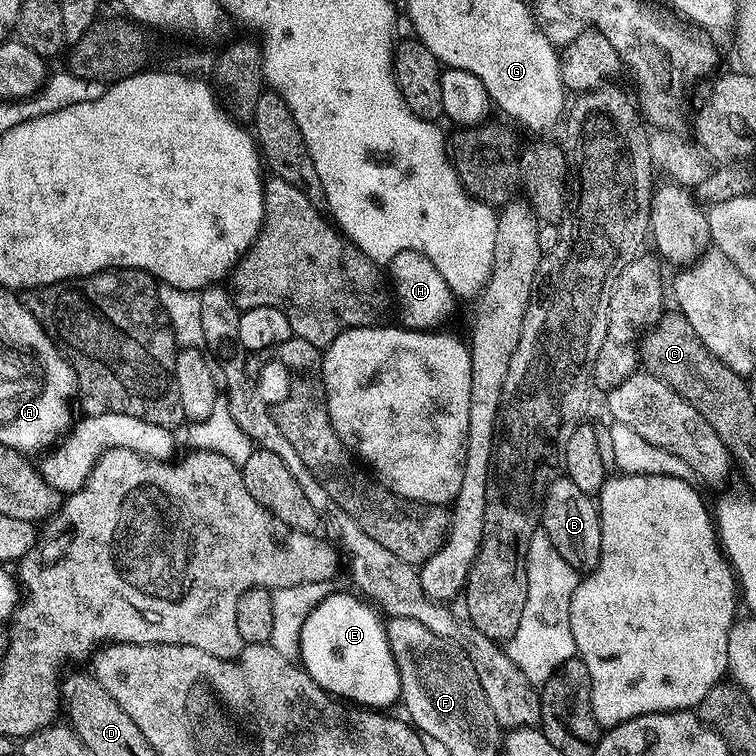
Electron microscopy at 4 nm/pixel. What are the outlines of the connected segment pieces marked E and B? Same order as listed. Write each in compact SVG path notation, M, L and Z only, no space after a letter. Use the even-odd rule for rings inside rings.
M333 592L308 615L300 631L299 663L308 677L329 696L344 702L353 700L356 704L364 704L360 706L368 710L391 709L388 707L400 700L400 675L388 641L388 629L385 621L380 621L381 613L367 599L349 592Z
M567 476L558 477L548 488L540 522L542 531L548 535L550 542L554 542L554 550L558 550L558 554L562 554L562 558L566 558L568 567L573 568L578 574L590 574L596 569L602 550L602 530L600 529L600 510L597 501L589 493L578 490L578 486L574 486L574 482L570 482Z

